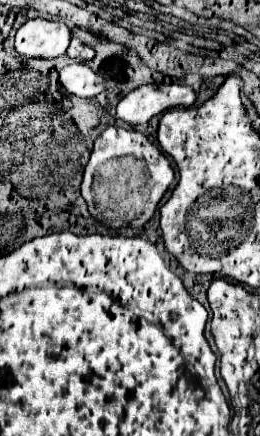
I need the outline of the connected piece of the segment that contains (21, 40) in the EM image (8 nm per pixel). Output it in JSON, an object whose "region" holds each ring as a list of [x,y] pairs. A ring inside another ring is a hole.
{"region":[[[34,18],[16,32],[16,52],[28,58],[58,58],[66,54],[70,36],[66,24]]]}

